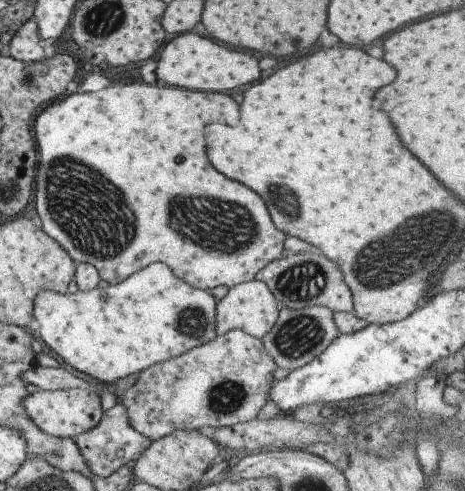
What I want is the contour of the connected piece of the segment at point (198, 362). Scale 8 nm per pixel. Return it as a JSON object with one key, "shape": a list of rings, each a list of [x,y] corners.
{"shape":[[[229,330],[223,335],[216,335],[201,347],[182,353],[175,359],[157,363],[140,371],[133,385],[120,393],[119,403],[126,408],[129,425],[136,433],[145,435],[149,442],[167,435],[175,428],[213,430],[215,427],[256,419],[255,415],[267,402],[270,387],[274,382],[272,375],[275,369],[277,369],[276,363],[266,352],[260,338],[253,337],[243,330]]]}

